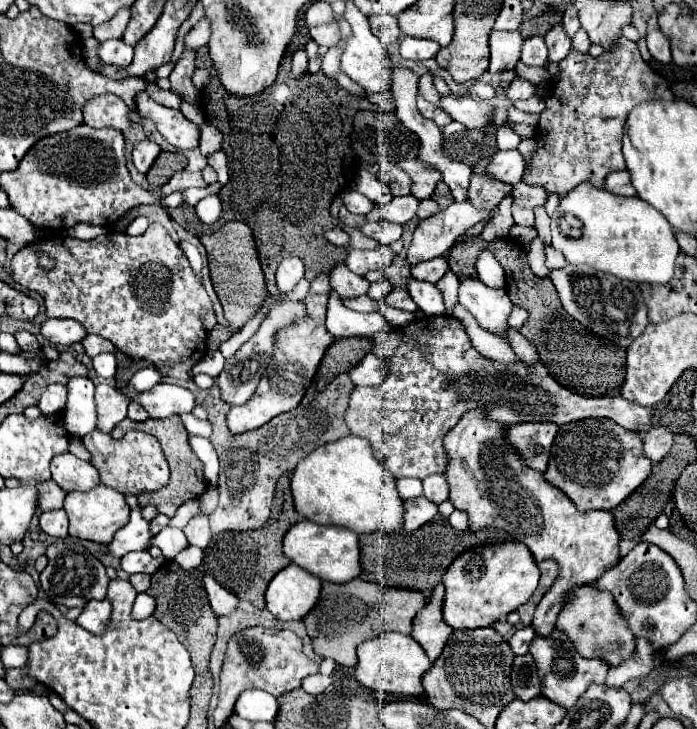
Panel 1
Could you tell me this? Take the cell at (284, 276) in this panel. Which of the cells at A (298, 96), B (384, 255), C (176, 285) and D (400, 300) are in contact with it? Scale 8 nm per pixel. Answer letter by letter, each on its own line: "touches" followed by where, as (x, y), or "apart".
A: touches (279, 264)
B: apart
C: apart
D: apart

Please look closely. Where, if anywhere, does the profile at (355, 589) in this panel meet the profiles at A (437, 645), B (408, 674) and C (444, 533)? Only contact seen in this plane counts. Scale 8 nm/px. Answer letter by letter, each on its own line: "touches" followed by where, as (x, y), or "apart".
A: touches (415, 616)
B: touches (373, 638)
C: touches (393, 587)

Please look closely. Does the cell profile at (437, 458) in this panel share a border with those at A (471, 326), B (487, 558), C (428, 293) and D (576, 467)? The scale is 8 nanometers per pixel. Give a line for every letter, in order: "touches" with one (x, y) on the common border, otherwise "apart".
A: touches (477, 350)
B: apart
C: touches (435, 316)
D: touches (606, 419)

